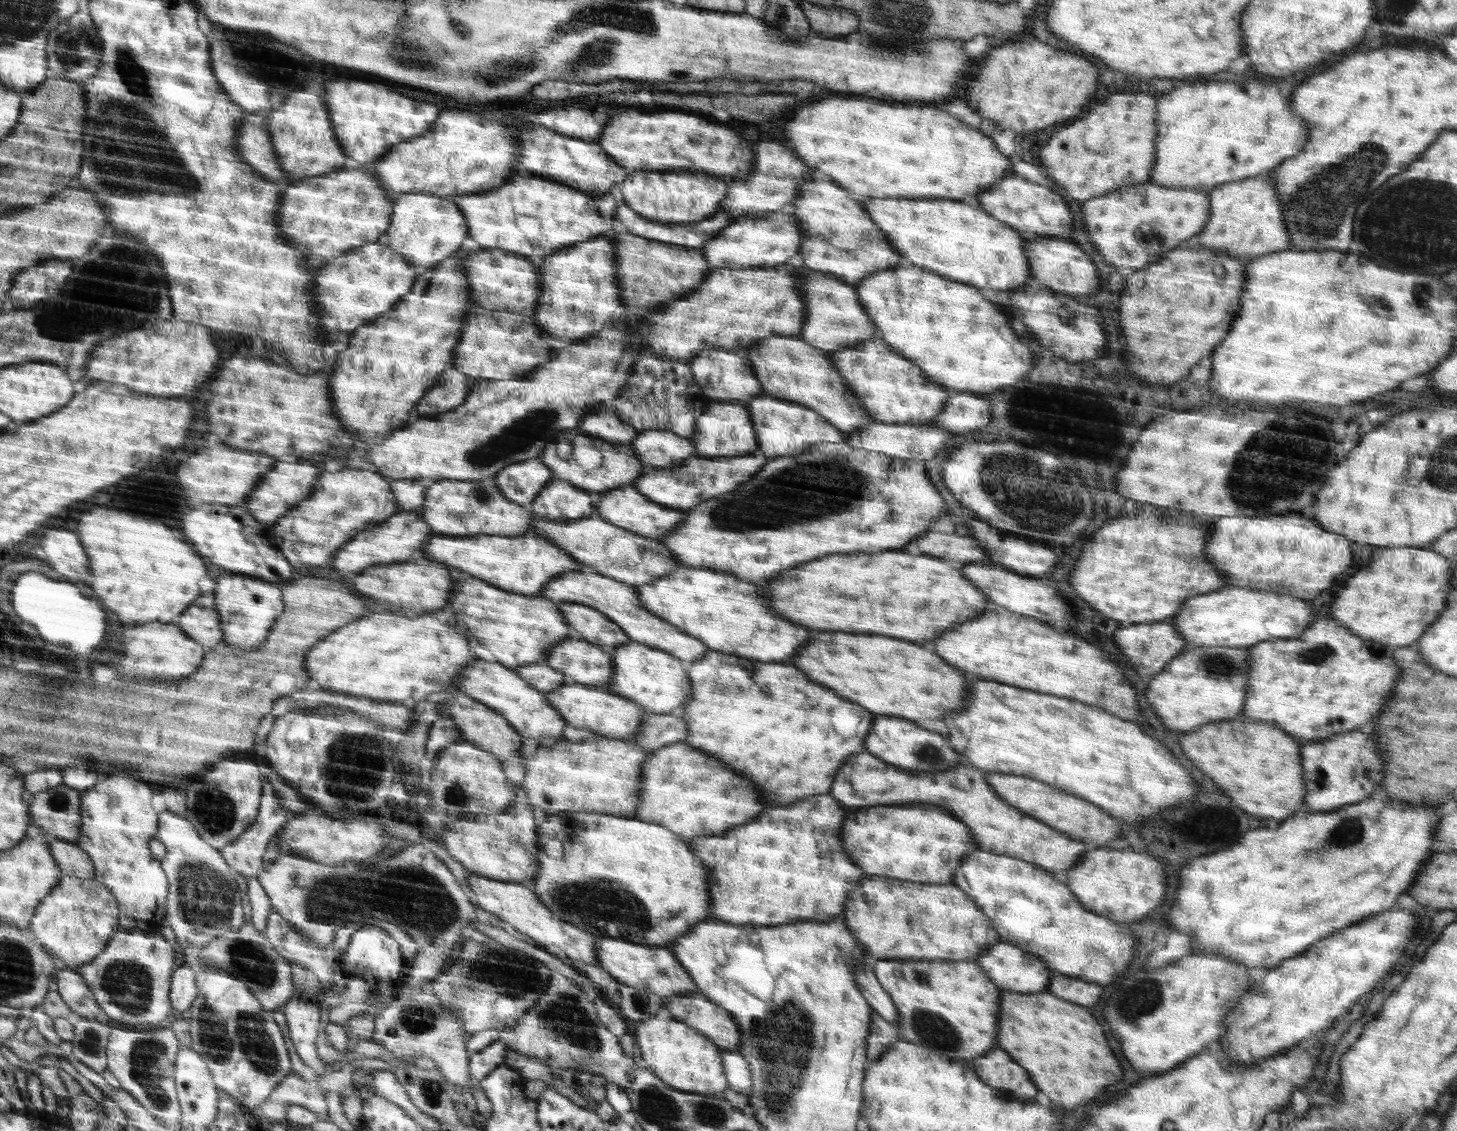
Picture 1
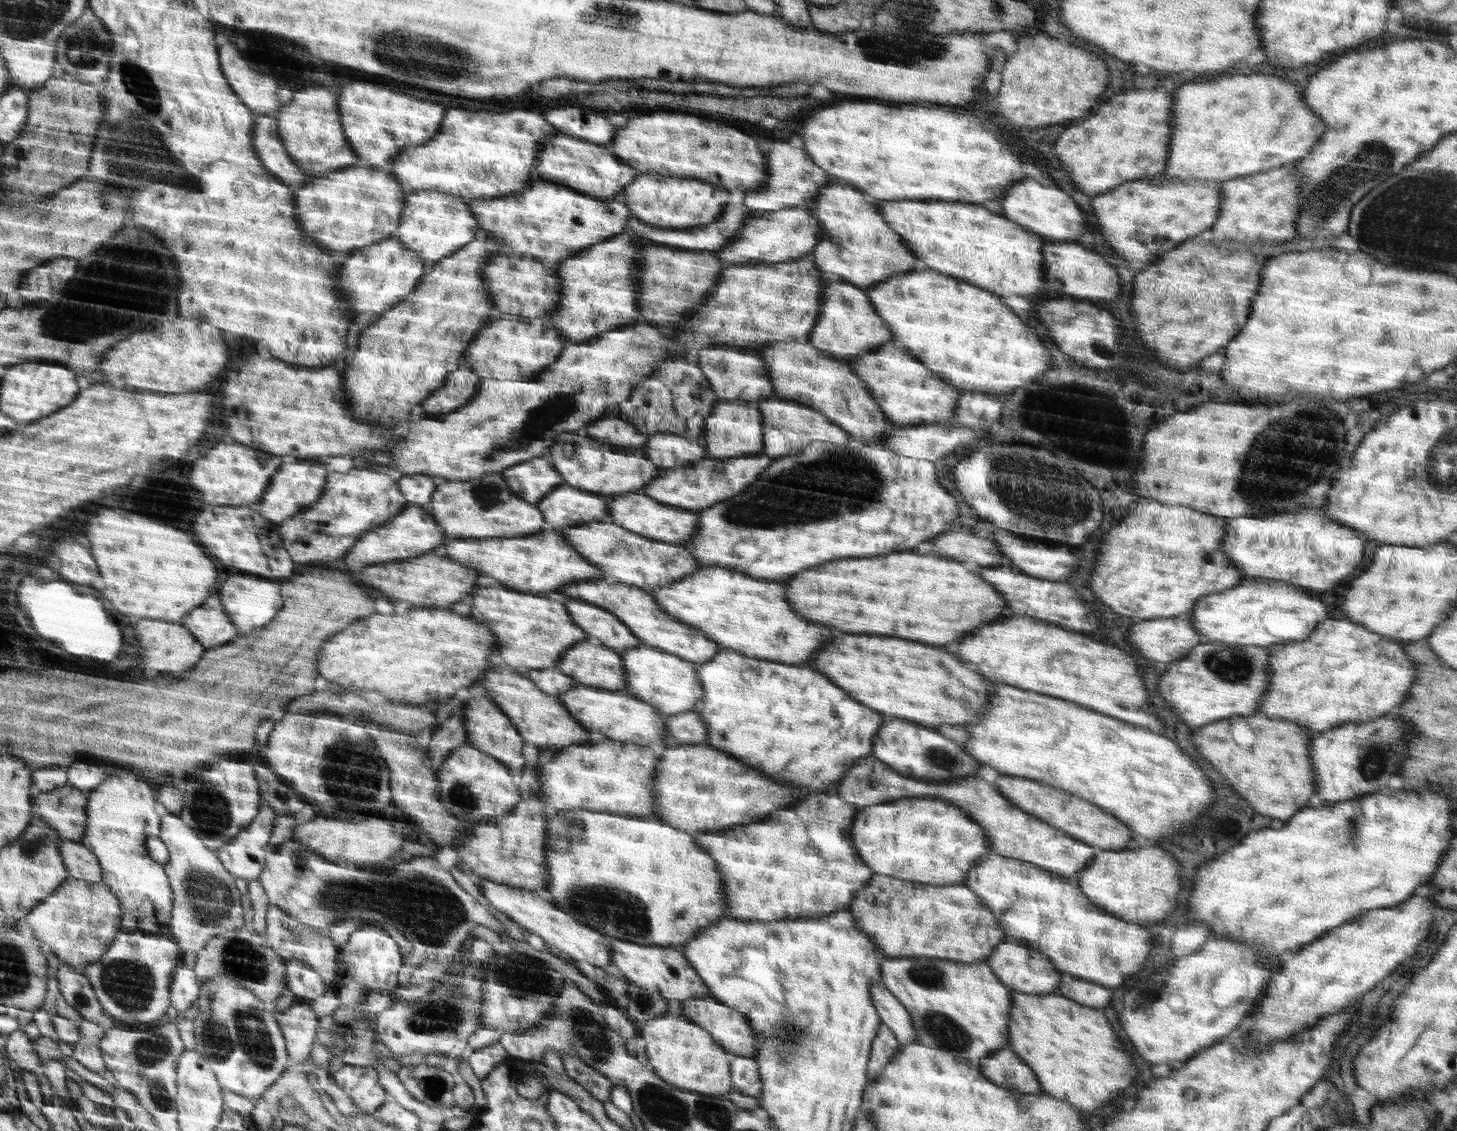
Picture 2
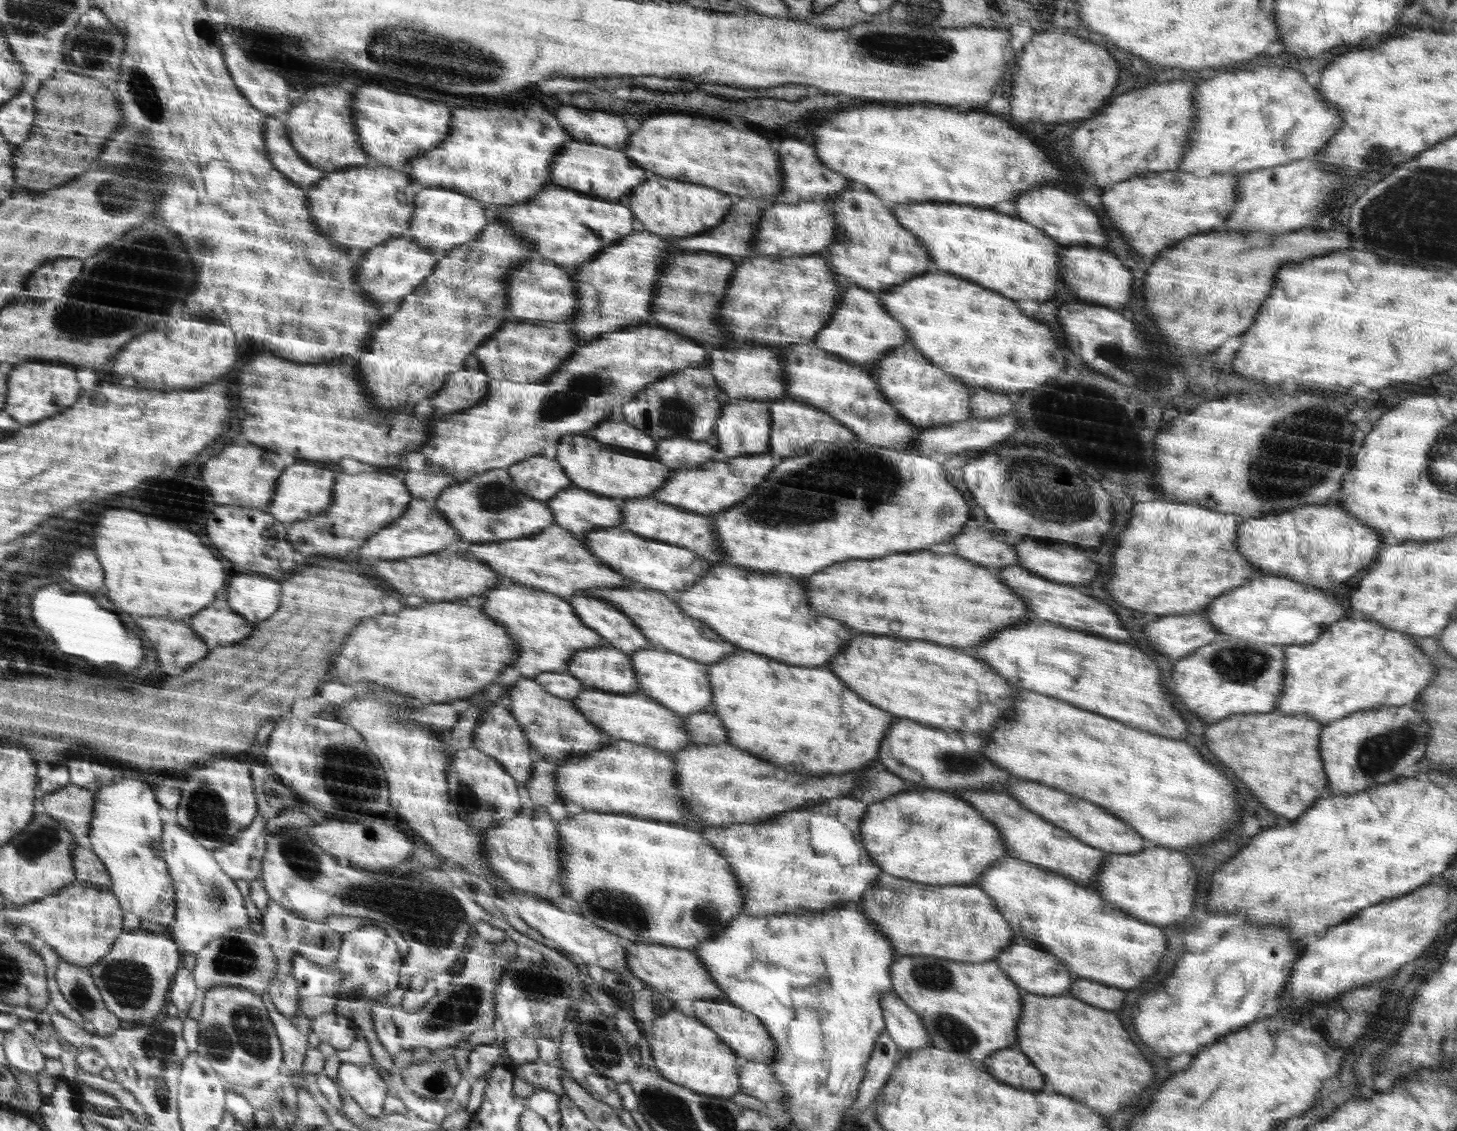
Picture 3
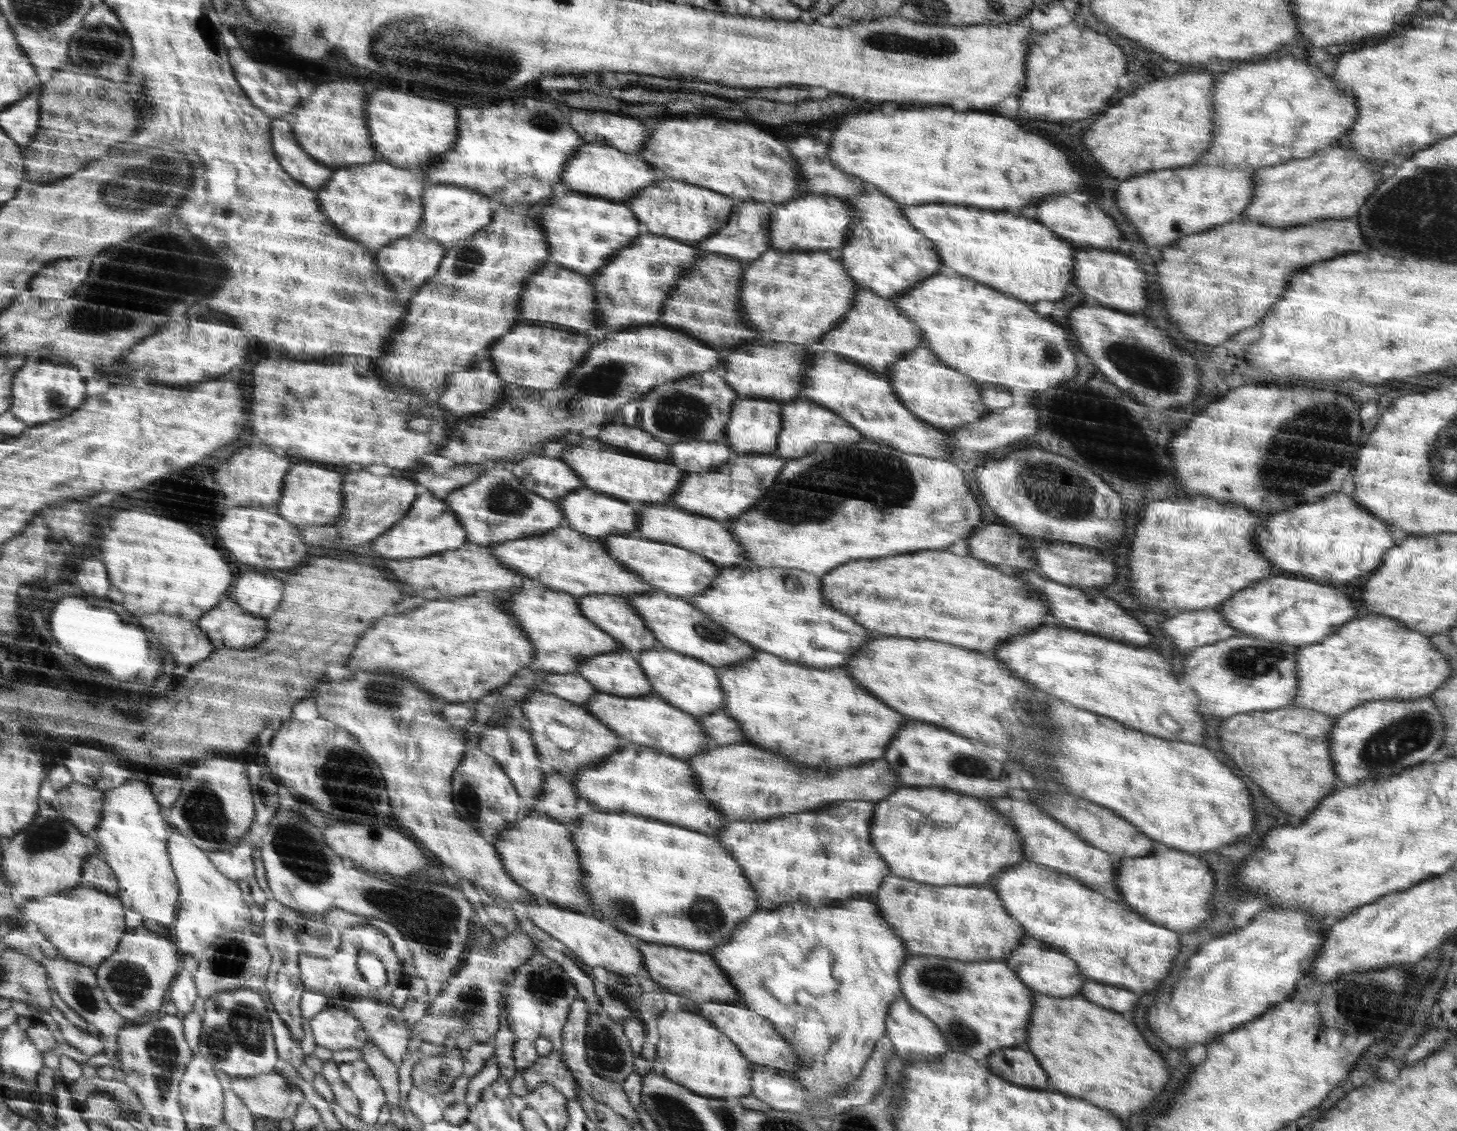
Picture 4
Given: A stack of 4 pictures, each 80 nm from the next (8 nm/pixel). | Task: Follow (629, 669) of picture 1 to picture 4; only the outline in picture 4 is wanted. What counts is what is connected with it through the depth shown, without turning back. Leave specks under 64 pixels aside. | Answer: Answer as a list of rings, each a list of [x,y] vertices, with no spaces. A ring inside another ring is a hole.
[[[661,647],[641,652],[637,659],[653,685],[651,696],[660,697],[696,717],[724,708],[725,692],[721,689],[720,669],[715,665]]]

